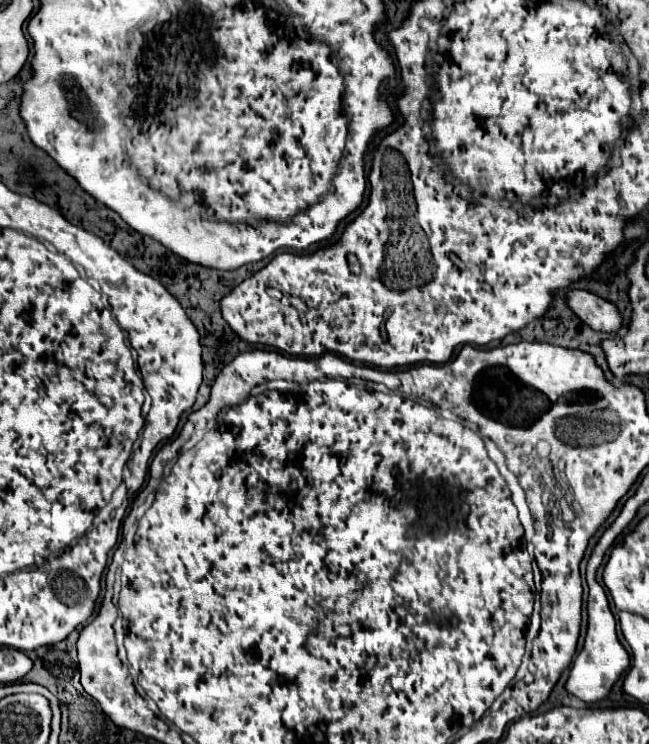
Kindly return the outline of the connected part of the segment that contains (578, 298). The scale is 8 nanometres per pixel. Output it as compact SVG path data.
M573 290L567 296L571 310L593 330L613 334L623 328L623 316L613 302L583 290Z

